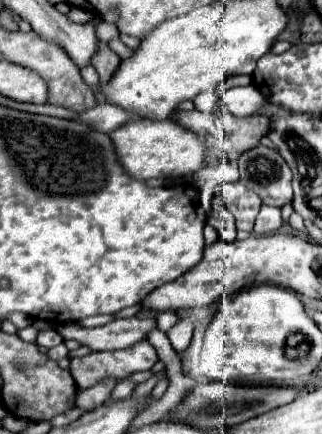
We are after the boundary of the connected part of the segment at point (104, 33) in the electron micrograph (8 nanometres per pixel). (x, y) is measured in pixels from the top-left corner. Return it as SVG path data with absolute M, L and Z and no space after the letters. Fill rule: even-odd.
M101 21L101 23L97 25L97 37L99 37L101 41L109 43L111 39L119 37L119 31L117 31L117 27L115 27L113 23L105 23L105 21Z

